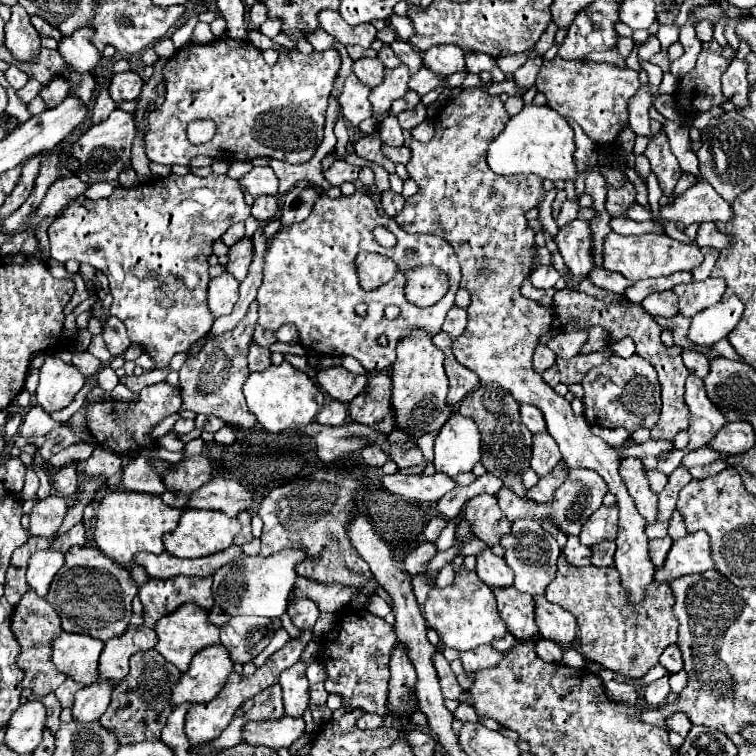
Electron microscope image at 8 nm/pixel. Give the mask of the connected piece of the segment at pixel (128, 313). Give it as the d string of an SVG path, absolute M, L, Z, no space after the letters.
M169 174L165 180L153 178L135 188L117 186L107 198L69 204L49 228L51 258L59 262L87 262L99 268L107 276L113 294L109 314L125 324L131 342L153 358L155 368L167 368L173 354L189 352L189 348L211 330L215 318L207 312L207 260L213 254L213 242L221 238L229 226L247 220L249 214L251 208L245 204L243 192L239 192L239 182L227 174L211 174L207 178Z

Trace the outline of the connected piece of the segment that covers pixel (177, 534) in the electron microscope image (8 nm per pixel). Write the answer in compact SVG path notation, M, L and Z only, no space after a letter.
M183 510L177 528L163 536L163 546L165 546L167 554L177 556L177 558L203 558L203 556L211 556L211 554L227 548L233 542L239 528L241 528L239 520L223 516L223 512Z

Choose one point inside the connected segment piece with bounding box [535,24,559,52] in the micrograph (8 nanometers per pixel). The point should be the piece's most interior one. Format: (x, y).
(546, 41)

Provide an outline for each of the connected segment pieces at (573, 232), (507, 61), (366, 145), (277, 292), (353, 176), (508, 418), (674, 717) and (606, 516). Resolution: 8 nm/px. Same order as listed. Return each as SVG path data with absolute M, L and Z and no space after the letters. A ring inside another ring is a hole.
M573 220L567 226L559 228L559 232L553 240L557 242L559 254L563 256L565 266L569 268L569 272L573 276L573 280L565 280L565 288L567 290L577 290L581 278L587 276L595 268L593 242L591 242L591 248L581 248L581 246L587 244L585 222L581 222L581 234L579 234L579 220Z
M513 54L513 56L505 56L505 58L497 58L497 66L499 66L505 74L513 74L519 66L525 64L527 58L529 58L527 54L525 54L525 56L521 56L521 54Z
M373 134L373 136L363 136L363 138L355 144L355 154L361 156L361 158L365 158L365 160L369 160L369 162L373 162L373 164L383 166L389 174L395 172L395 164L391 164L391 162L383 156L383 152L381 152L381 140L379 140L377 134Z
M355 192L353 196L341 196L337 200L327 198L325 194L315 202L315 208L311 210L309 218L299 222L299 224L291 224L281 228L273 238L269 238L267 242L267 250L263 254L263 284L259 286L257 292L257 304L259 304L259 324L271 332L277 332L279 326L291 322L297 326L299 336L301 336L301 344L305 346L305 350L315 352L317 356L353 356L361 362L363 368L367 368L367 372L381 372L385 368L389 368L395 362L395 346L411 336L413 330L423 330L429 336L435 336L441 332L443 320L449 312L449 308L453 308L455 304L455 294L459 290L459 280L461 280L461 272L459 272L459 262L455 260L455 250L445 242L439 240L437 236L427 236L427 234L407 234L403 228L399 228L393 220L387 220L387 216L379 216L377 214L377 206L371 200L371 196L363 194L363 192ZM375 226L385 226L389 228L395 236L397 236L397 244L393 248L383 248L375 242L373 238L373 228ZM361 250L369 250L369 252L377 252L388 258L395 260L395 264L399 266L399 274L387 284L381 286L373 292L367 292L359 286L357 280L357 272L355 272L355 256ZM407 250L413 250L413 258L407 256ZM423 264L433 264L437 268L441 268L447 278L449 278L449 290L447 294L441 298L441 302L437 302L435 306L429 308L417 308L413 304L409 304L405 300L403 288L405 288L405 272ZM363 302L367 306L367 314L359 316L355 312L355 306ZM389 304L397 304L401 308L401 314L395 320L385 318L385 308ZM379 336L387 336L389 344L383 348L379 346Z
M337 160L327 172L325 172L325 178L333 184L333 186L341 186L343 182L355 182L357 180L357 174L359 174L359 166L351 166L343 160Z
M495 384L477 386L471 394L467 394L461 400L459 412L471 416L479 426L481 452L483 452L481 464L487 468L487 472L501 478L505 486L513 488L517 496L525 498L527 488L521 482L521 474L529 468L529 460L531 460L531 432L523 428L523 422L519 420L519 402L513 396L507 396L503 388L495 388Z
M677 712L677 714L671 714L667 720L665 720L665 726L667 726L667 730L673 730L673 732L677 732L677 734L681 734L683 738L689 734L689 728L691 728L691 722L687 720L687 716L683 716L681 712Z
M617 504L601 506L583 524L581 534L579 534L581 544L593 546L593 544L599 544L603 540L615 540L617 538L617 520L619 520Z

